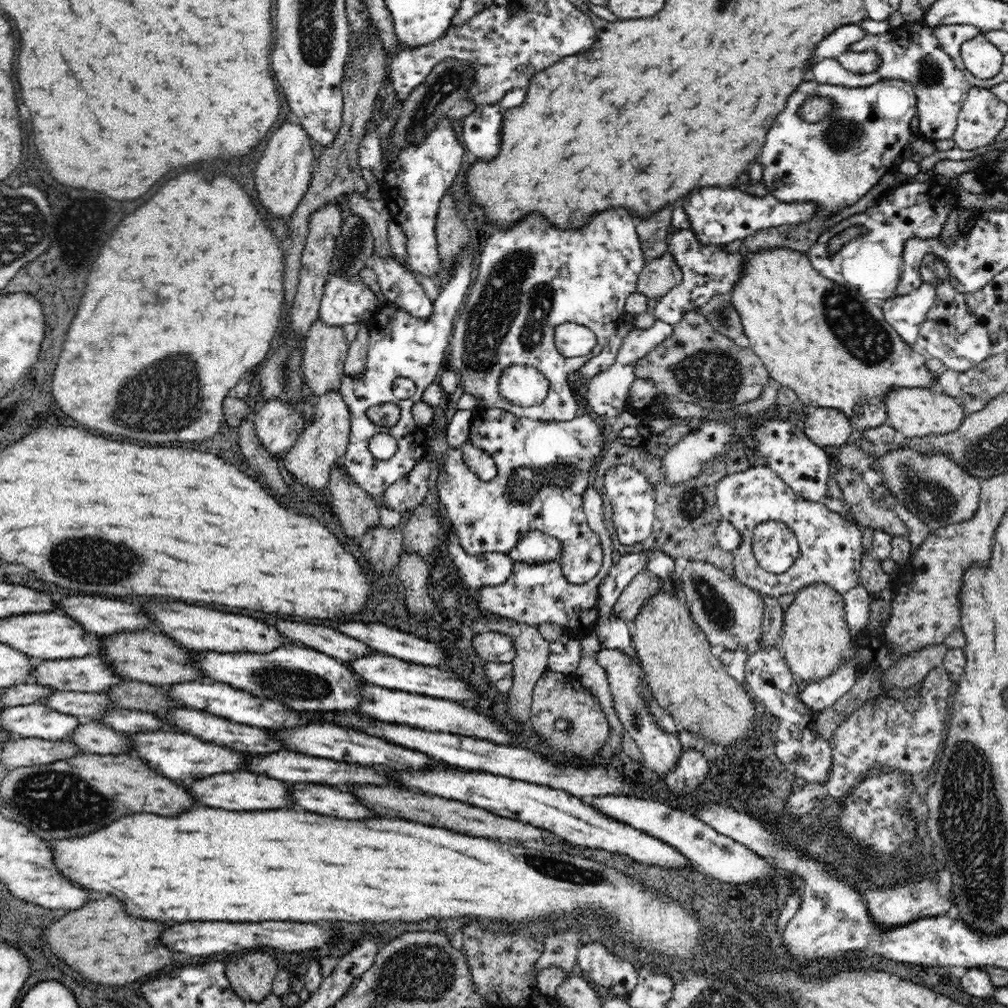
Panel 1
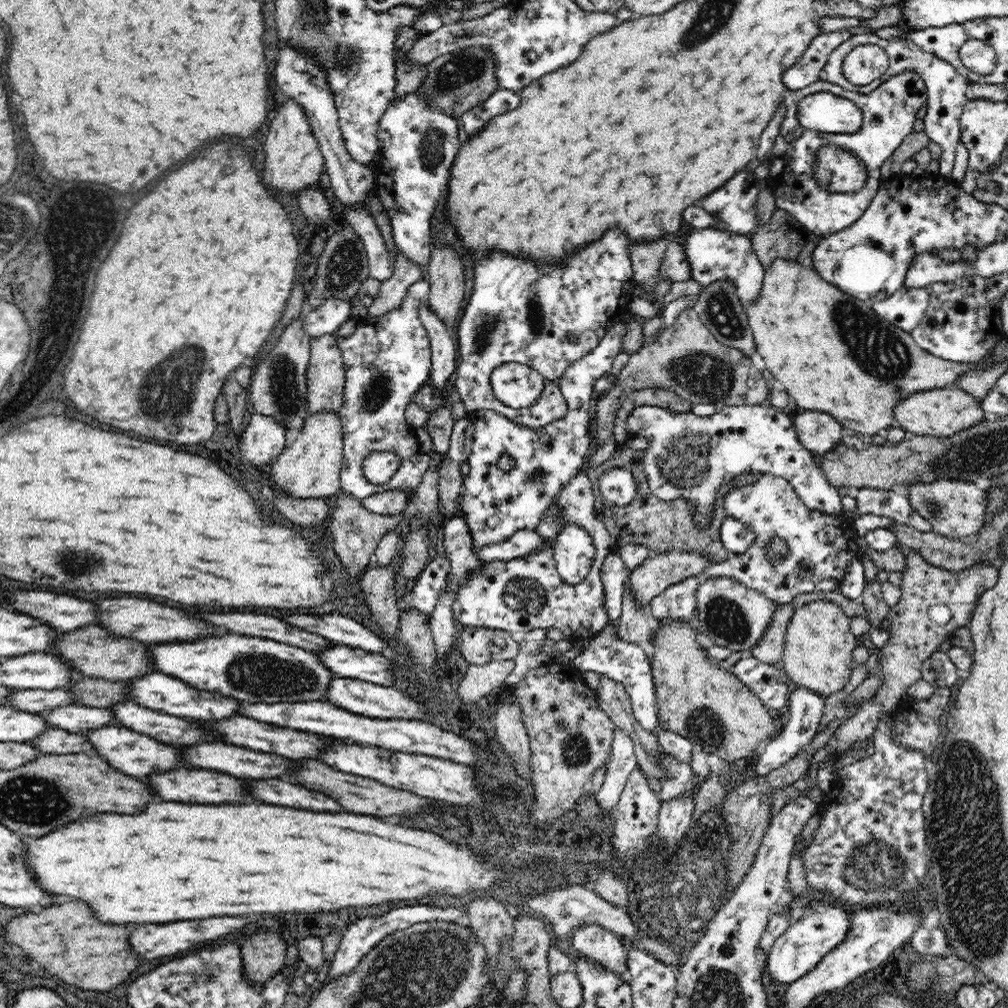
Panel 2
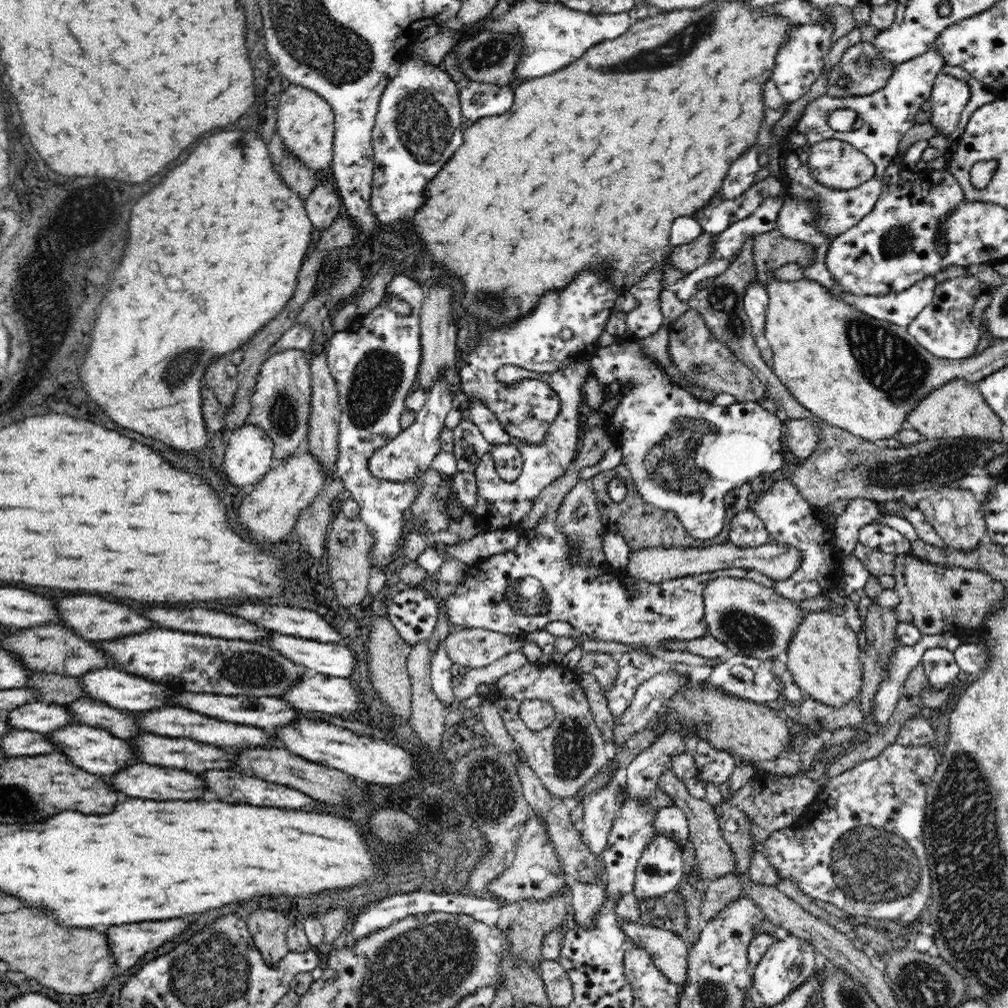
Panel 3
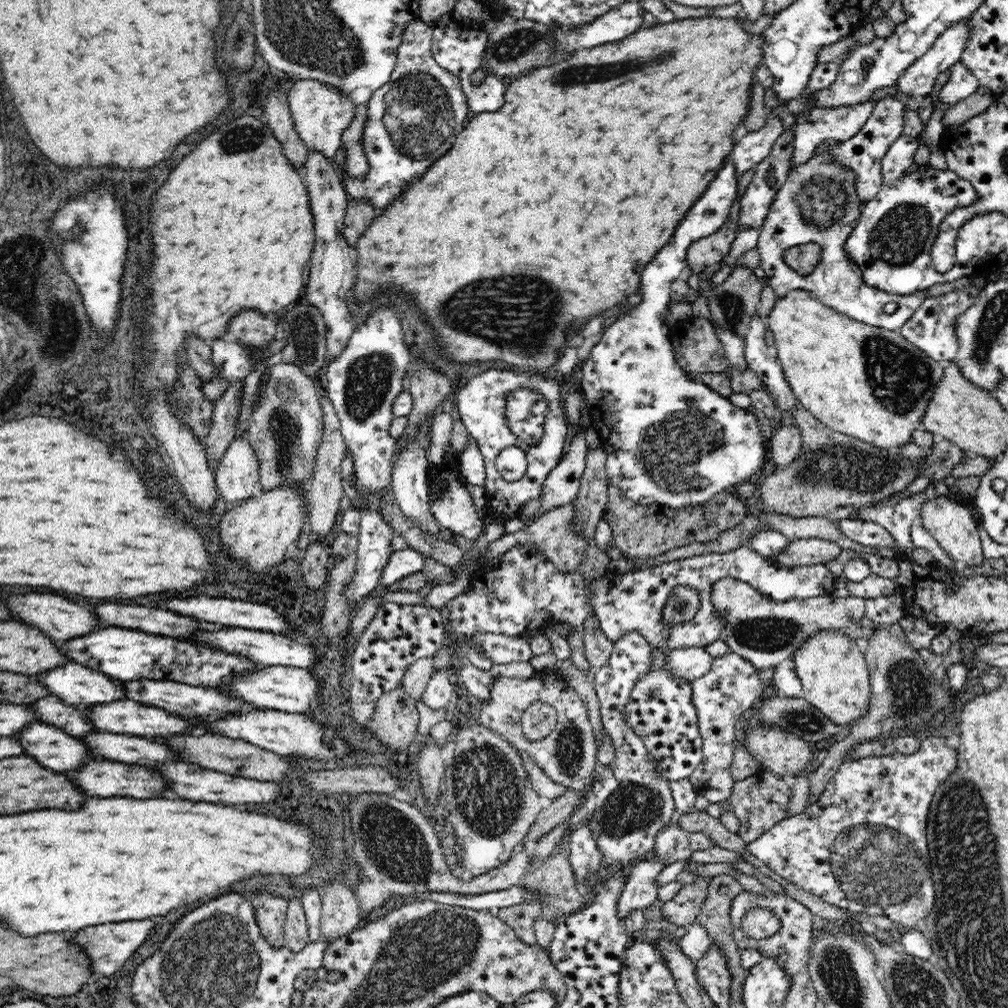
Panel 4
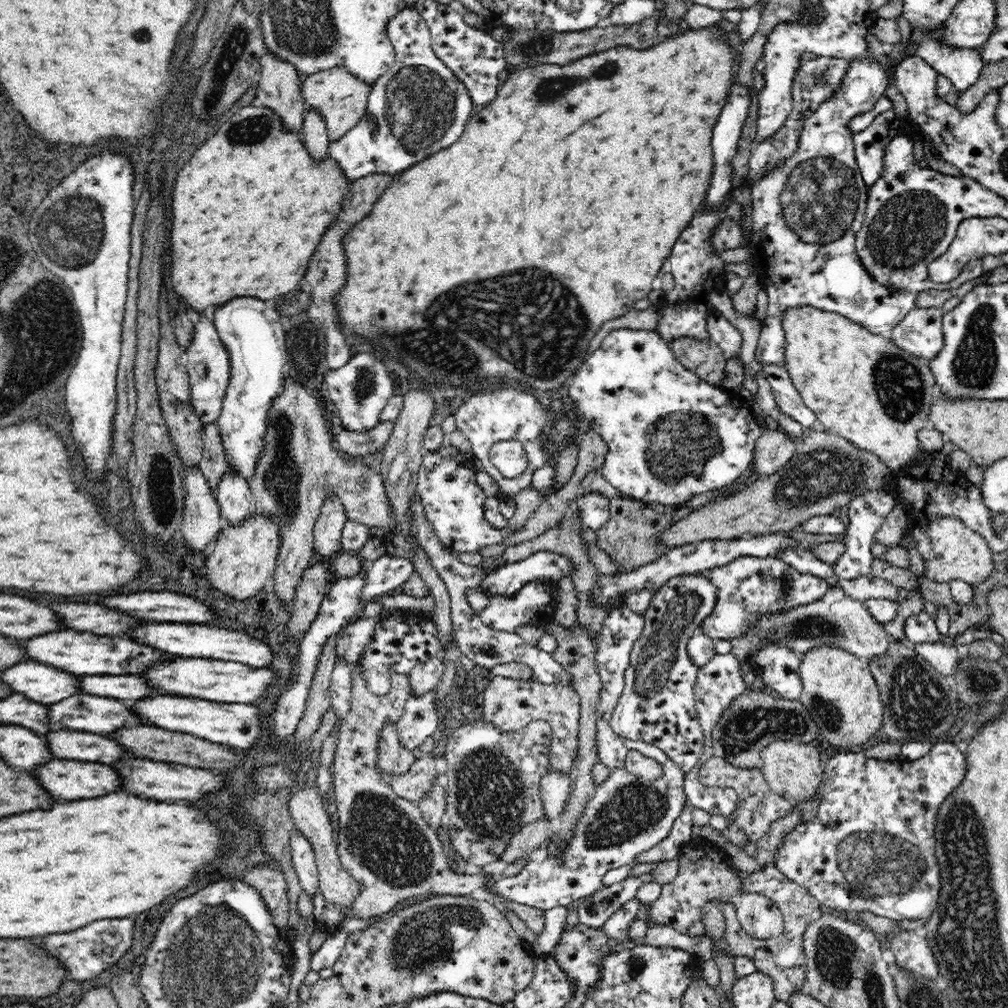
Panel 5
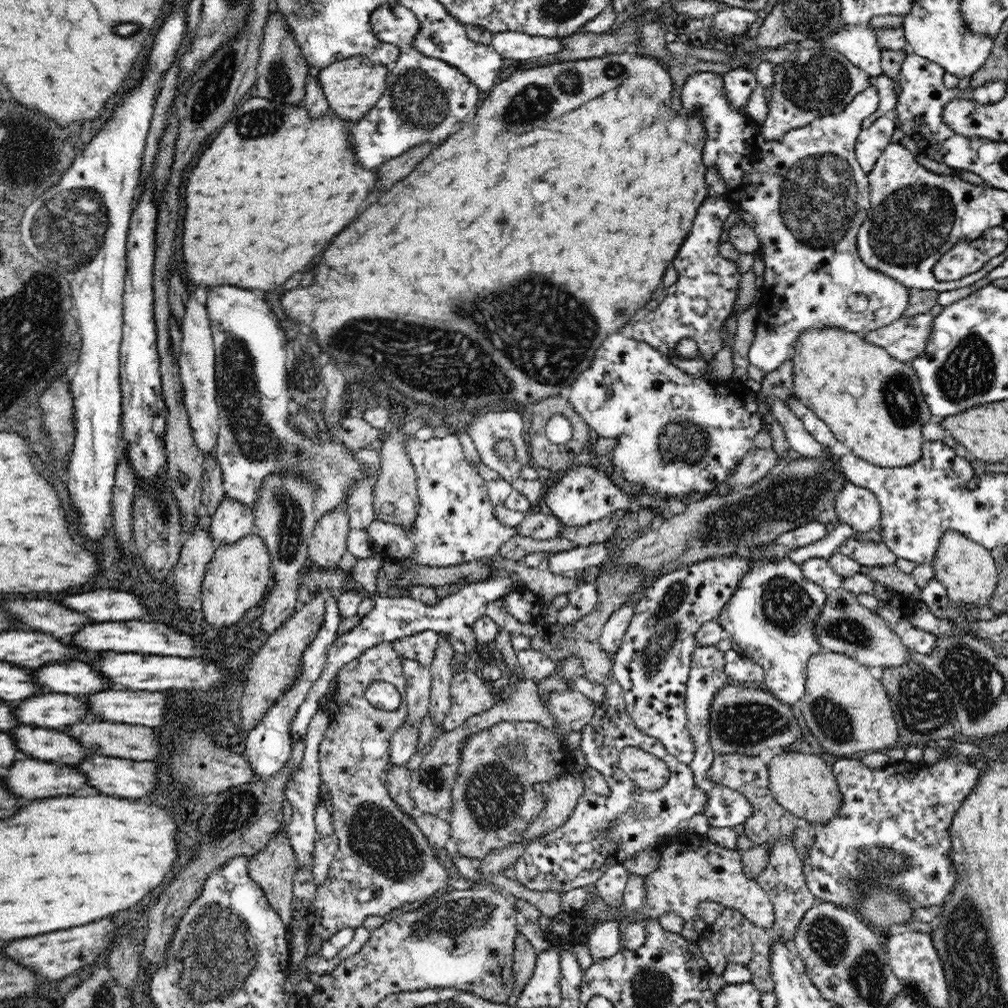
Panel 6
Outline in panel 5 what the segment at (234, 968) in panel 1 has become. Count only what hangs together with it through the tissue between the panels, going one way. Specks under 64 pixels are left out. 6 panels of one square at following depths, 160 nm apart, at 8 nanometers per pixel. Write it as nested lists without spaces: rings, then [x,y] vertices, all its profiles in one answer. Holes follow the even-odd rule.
[[[272,865],[270,868],[248,868],[244,874],[244,882],[261,894],[274,926],[285,931],[290,914],[290,902],[288,885],[282,872],[274,870]]]

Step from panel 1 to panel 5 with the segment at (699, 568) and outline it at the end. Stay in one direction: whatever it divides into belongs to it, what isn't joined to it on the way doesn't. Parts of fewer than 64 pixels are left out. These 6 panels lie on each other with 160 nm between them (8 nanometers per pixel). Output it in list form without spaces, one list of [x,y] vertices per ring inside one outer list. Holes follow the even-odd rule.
[[[830,586],[822,598],[787,611],[764,613],[757,616],[744,634],[729,639],[731,652],[740,662],[749,661],[754,650],[760,650],[768,644],[785,646],[794,652],[805,653],[822,645],[838,646],[860,659],[872,662],[876,655],[884,654],[892,637],[886,633],[883,622],[875,619],[863,601],[854,600],[838,586]]]

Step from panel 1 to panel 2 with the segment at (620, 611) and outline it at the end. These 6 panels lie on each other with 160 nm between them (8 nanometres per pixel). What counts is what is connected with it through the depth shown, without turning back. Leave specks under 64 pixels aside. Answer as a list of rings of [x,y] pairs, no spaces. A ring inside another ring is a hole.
[[[652,553],[649,558],[629,574],[633,600],[649,608],[650,600],[662,594],[672,584],[696,576],[712,563],[710,557],[698,553]]]

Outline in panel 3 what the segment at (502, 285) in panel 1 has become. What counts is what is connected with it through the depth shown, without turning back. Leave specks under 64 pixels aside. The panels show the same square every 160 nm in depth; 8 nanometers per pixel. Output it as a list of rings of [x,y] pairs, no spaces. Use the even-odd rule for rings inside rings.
[[[582,270],[564,290],[546,292],[540,298],[538,306],[530,314],[526,314],[518,320],[510,321],[502,328],[480,329],[480,342],[462,360],[459,372],[461,389],[467,400],[477,398],[478,401],[486,404],[486,408],[495,413],[506,432],[514,438],[535,445],[542,442],[549,426],[556,420],[562,408],[560,394],[554,392],[546,382],[534,380],[534,378],[526,378],[526,380],[520,380],[516,384],[506,386],[506,384],[496,380],[495,373],[504,365],[516,365],[534,372],[551,373],[569,367],[575,362],[588,360],[600,348],[598,339],[605,330],[606,322],[613,312],[619,294],[622,294],[622,291],[616,290],[613,284],[607,280],[605,274],[597,274],[594,270]]]

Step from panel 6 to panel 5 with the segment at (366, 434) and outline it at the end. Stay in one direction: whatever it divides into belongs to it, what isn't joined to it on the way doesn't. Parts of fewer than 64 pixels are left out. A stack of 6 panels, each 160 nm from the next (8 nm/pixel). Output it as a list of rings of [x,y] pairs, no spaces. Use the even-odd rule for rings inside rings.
[[[382,421],[366,432],[343,429],[334,436],[335,447],[348,459],[366,457],[385,446],[392,430],[392,421]]]

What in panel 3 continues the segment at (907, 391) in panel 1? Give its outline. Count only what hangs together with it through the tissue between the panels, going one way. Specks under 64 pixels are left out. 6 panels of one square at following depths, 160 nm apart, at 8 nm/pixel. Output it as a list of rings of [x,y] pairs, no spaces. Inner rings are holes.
[[[954,378],[939,386],[918,402],[906,416],[919,434],[926,439],[976,438],[984,441],[1002,440],[1002,419],[990,409],[976,382]]]

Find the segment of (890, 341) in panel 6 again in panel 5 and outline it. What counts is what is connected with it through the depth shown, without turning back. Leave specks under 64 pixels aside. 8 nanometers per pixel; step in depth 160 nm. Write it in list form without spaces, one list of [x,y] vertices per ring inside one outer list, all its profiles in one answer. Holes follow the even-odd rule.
[[[942,307],[938,308],[914,308],[891,332],[891,340],[901,350],[918,358],[932,360],[945,346],[944,332],[942,332],[942,320],[945,316]]]

